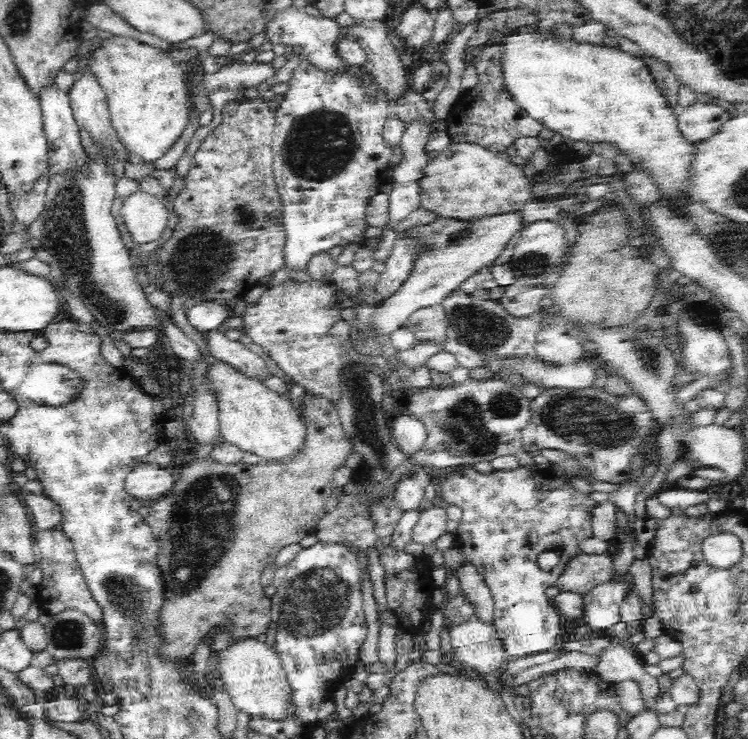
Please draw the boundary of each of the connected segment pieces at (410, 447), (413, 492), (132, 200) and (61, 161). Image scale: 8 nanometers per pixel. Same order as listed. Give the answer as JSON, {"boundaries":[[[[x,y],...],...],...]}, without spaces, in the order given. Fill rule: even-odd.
{"boundaries":[[[[405,413],[394,418],[392,439],[406,459],[414,457],[414,454],[424,446],[426,438],[427,432],[423,422]]],[[[422,468],[412,473],[408,479],[399,481],[392,498],[398,511],[400,513],[412,512],[426,506],[425,486],[430,482],[432,482],[432,477]]],[[[142,191],[125,197],[119,212],[137,245],[159,239],[168,224],[164,201]]],[[[54,82],[50,83],[50,86],[44,86],[44,90],[38,96],[44,115],[46,139],[48,139],[48,147],[50,147],[50,152],[48,152],[48,155],[50,155],[49,172],[60,174],[60,172],[66,172],[66,170],[74,170],[75,166],[82,166],[86,162],[85,151],[81,145],[80,126],[73,117],[69,95]]]]}

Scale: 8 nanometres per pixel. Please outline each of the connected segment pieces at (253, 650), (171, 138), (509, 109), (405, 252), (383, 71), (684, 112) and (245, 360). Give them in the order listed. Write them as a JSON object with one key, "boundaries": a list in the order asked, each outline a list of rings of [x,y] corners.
{"boundaries":[[[[249,639],[236,645],[227,646],[226,649],[218,653],[216,661],[218,678],[223,680],[233,704],[240,712],[248,714],[251,718],[258,717],[272,722],[284,722],[284,720],[294,716],[294,710],[297,708],[294,705],[294,691],[290,687],[286,671],[281,667],[278,654],[273,648],[269,648],[265,642]]],[[[113,36],[100,42],[88,66],[107,95],[111,125],[127,152],[140,156],[145,163],[166,156],[188,124],[186,63],[174,62],[157,47]]],[[[486,46],[470,64],[477,69],[480,84],[476,88],[463,91],[445,119],[446,131],[456,143],[480,145],[492,152],[504,151],[512,146],[514,140],[522,136],[536,136],[545,126],[531,118],[526,110],[518,104],[516,98],[510,93],[506,85],[503,57],[505,46]]],[[[412,227],[399,232],[392,250],[385,258],[385,270],[375,285],[378,293],[384,295],[384,298],[392,296],[406,282],[416,264],[416,258],[420,258],[424,252],[428,252],[428,245],[420,243],[420,239],[412,233]]],[[[383,20],[374,21],[356,21],[356,24],[349,26],[348,28],[342,28],[342,34],[351,41],[358,42],[365,48],[368,59],[370,61],[370,74],[375,79],[377,86],[384,91],[386,99],[391,105],[395,105],[400,100],[406,98],[406,96],[413,92],[413,88],[408,84],[408,71],[403,66],[402,60],[397,53],[397,50],[393,47],[391,41],[388,38],[388,30]]],[[[695,103],[678,111],[678,126],[687,141],[700,143],[712,138],[714,134],[732,120],[732,114],[720,104]]],[[[213,331],[212,333],[202,333],[209,352],[218,361],[228,363],[237,368],[242,374],[263,382],[271,376],[264,363],[264,359],[248,349],[240,341],[232,341],[224,336],[224,333]]]]}

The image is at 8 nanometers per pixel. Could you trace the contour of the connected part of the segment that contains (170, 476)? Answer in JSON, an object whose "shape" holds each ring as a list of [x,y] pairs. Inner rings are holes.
{"shape":[[[152,463],[137,464],[127,474],[125,489],[138,501],[158,500],[165,497],[177,481],[177,472],[171,467],[160,467]]]}

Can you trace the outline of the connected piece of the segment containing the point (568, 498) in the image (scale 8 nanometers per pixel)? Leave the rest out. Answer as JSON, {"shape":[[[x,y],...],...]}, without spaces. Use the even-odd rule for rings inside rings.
{"shape":[[[463,465],[444,478],[438,490],[440,500],[446,506],[458,506],[462,518],[454,533],[455,545],[460,552],[486,580],[494,599],[493,620],[498,629],[498,636],[504,644],[511,660],[534,656],[556,650],[558,638],[565,631],[562,618],[554,608],[553,601],[545,594],[546,589],[555,586],[568,562],[578,555],[582,542],[593,538],[592,516],[597,503],[589,495],[570,485],[568,479],[550,476],[547,471],[516,468],[516,470],[493,470],[484,474],[473,467]],[[543,552],[557,553],[560,561],[552,570],[542,570],[537,557]]]}

